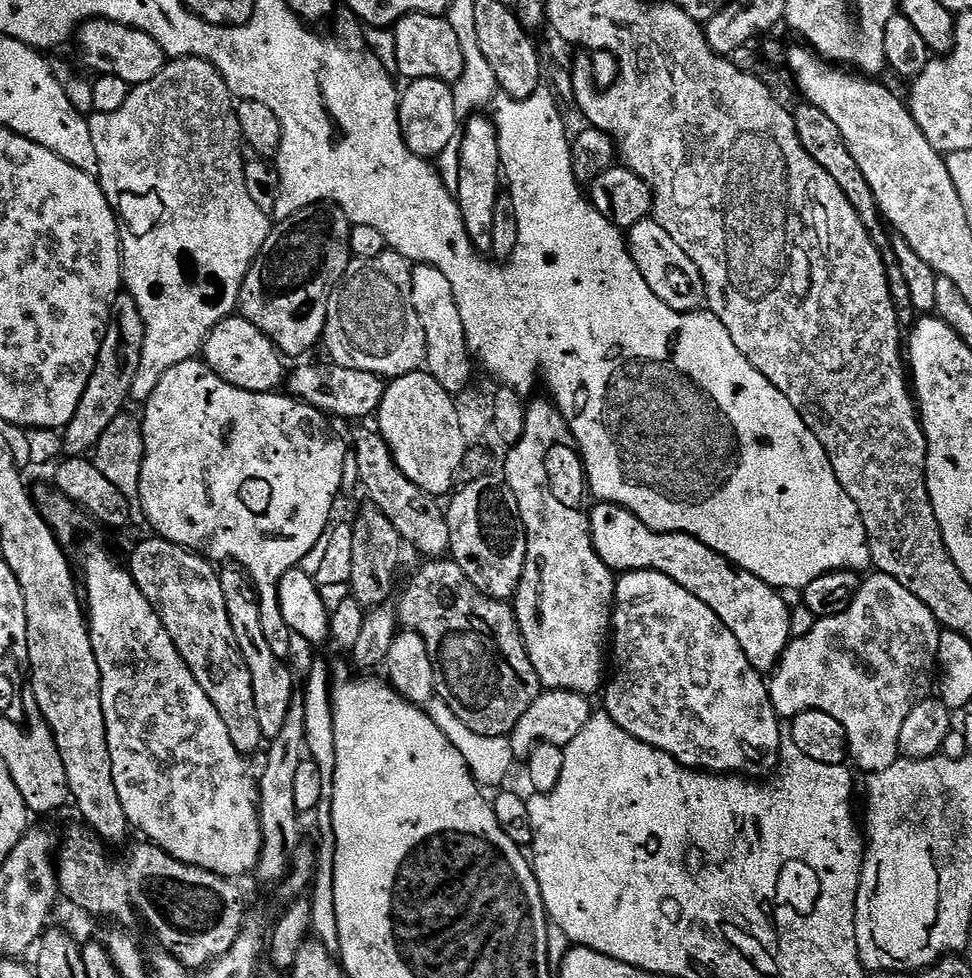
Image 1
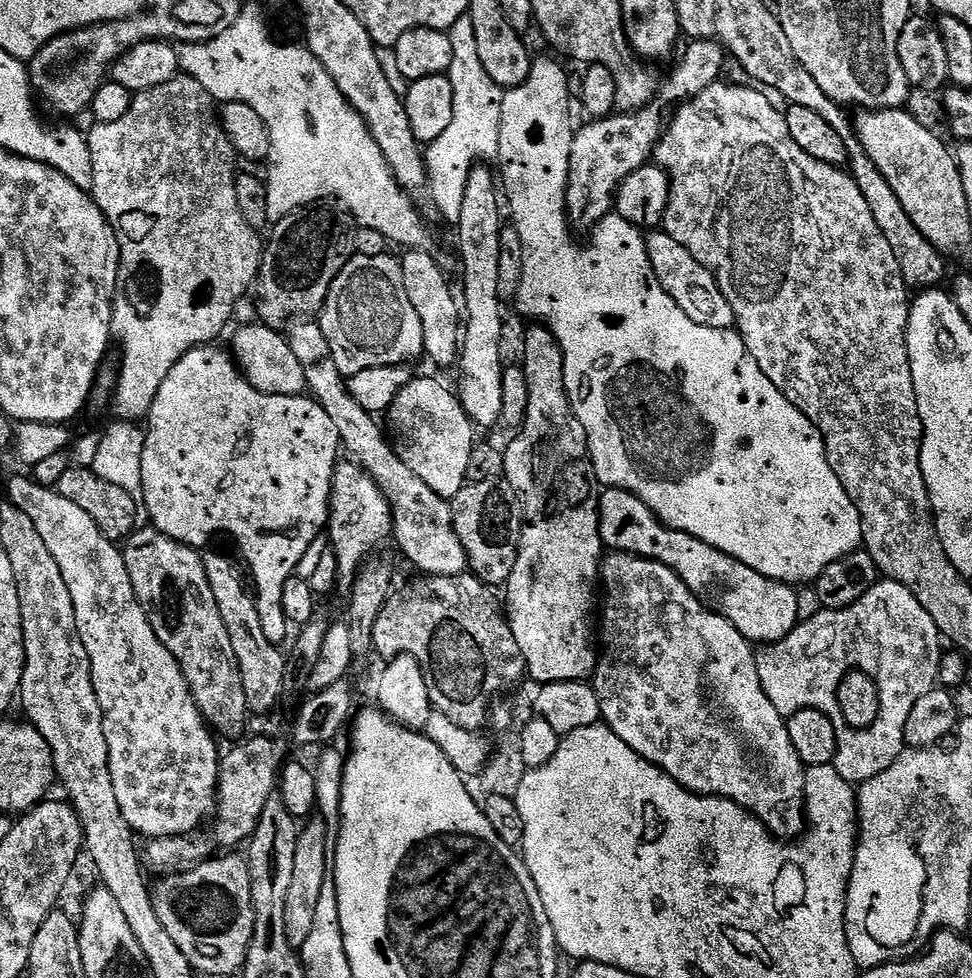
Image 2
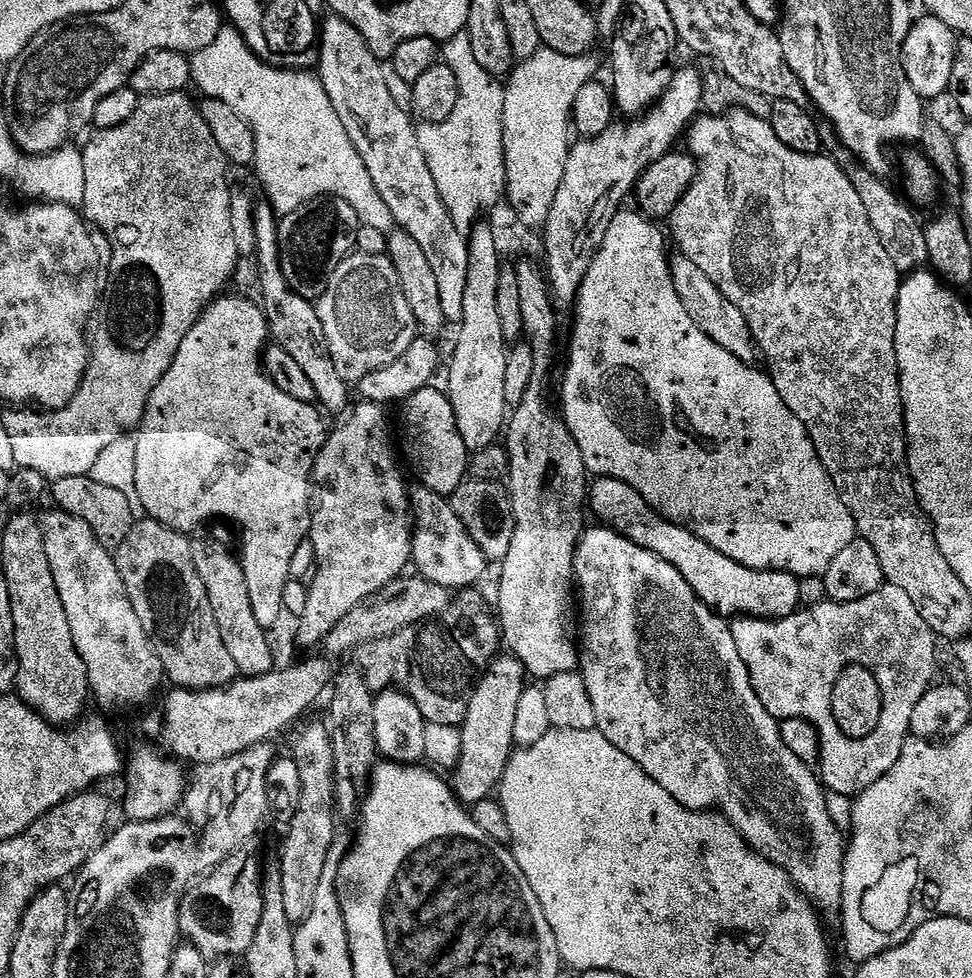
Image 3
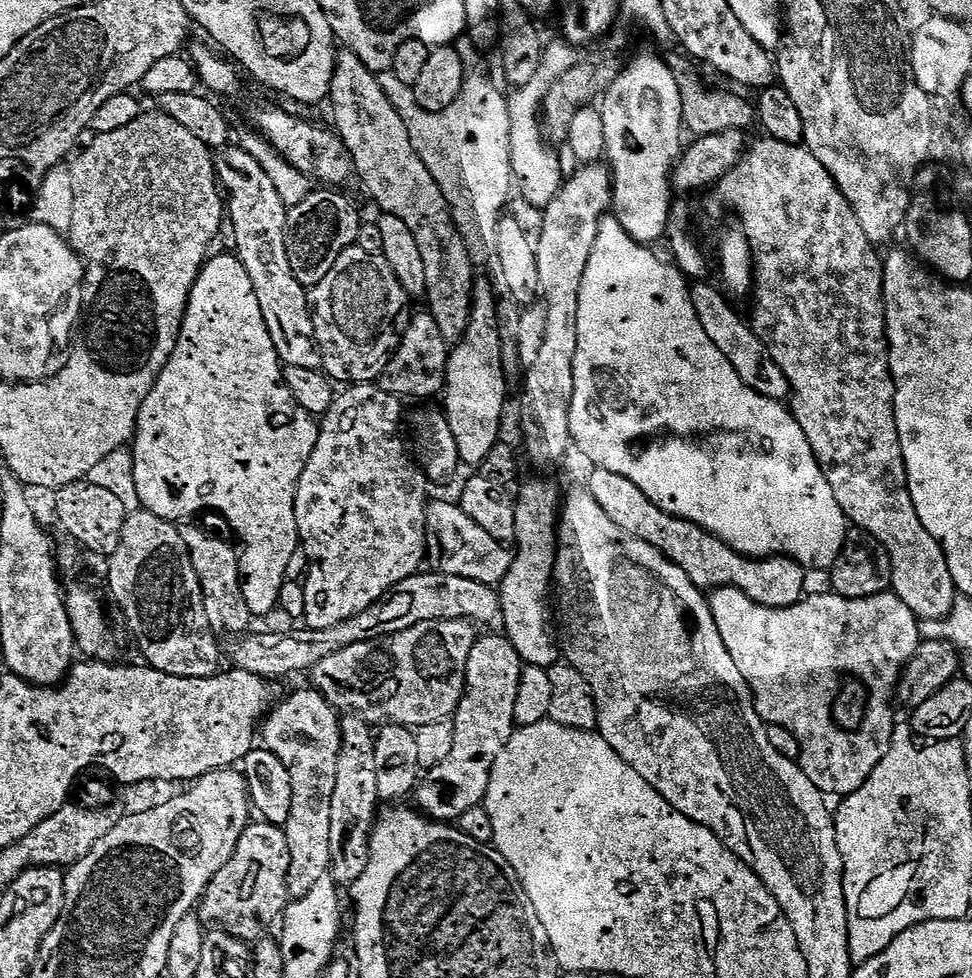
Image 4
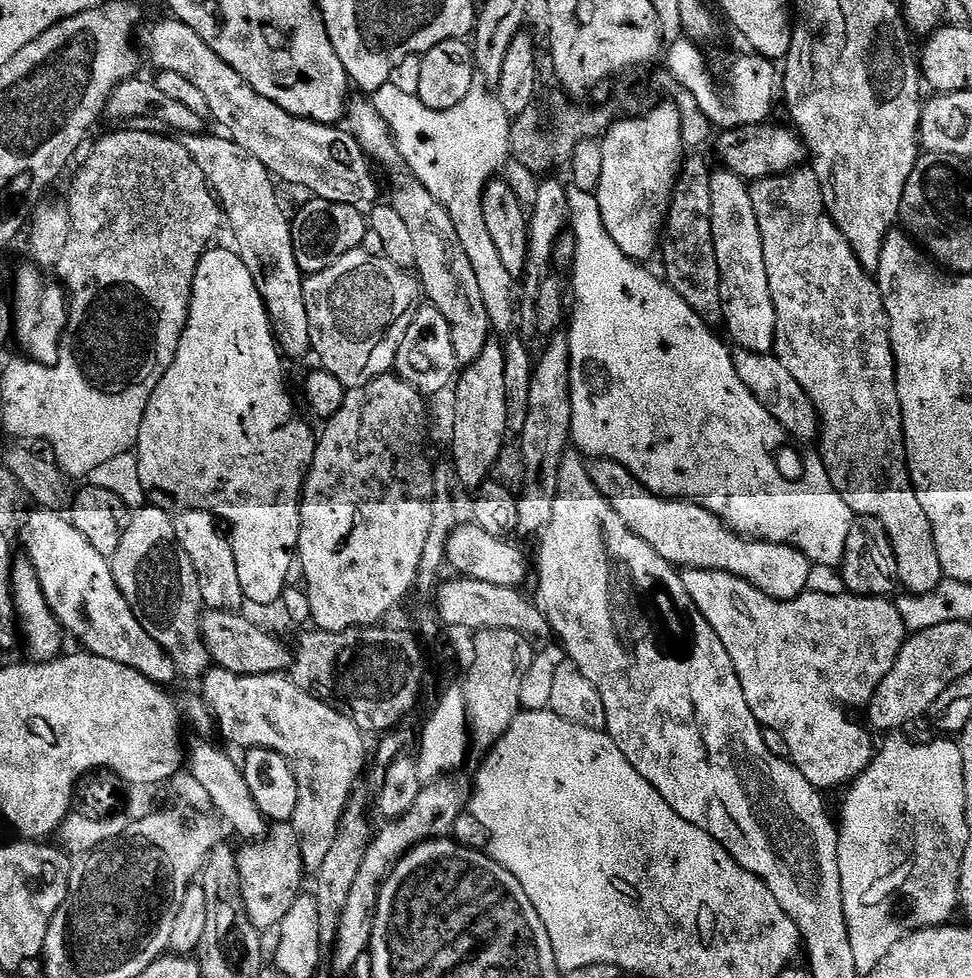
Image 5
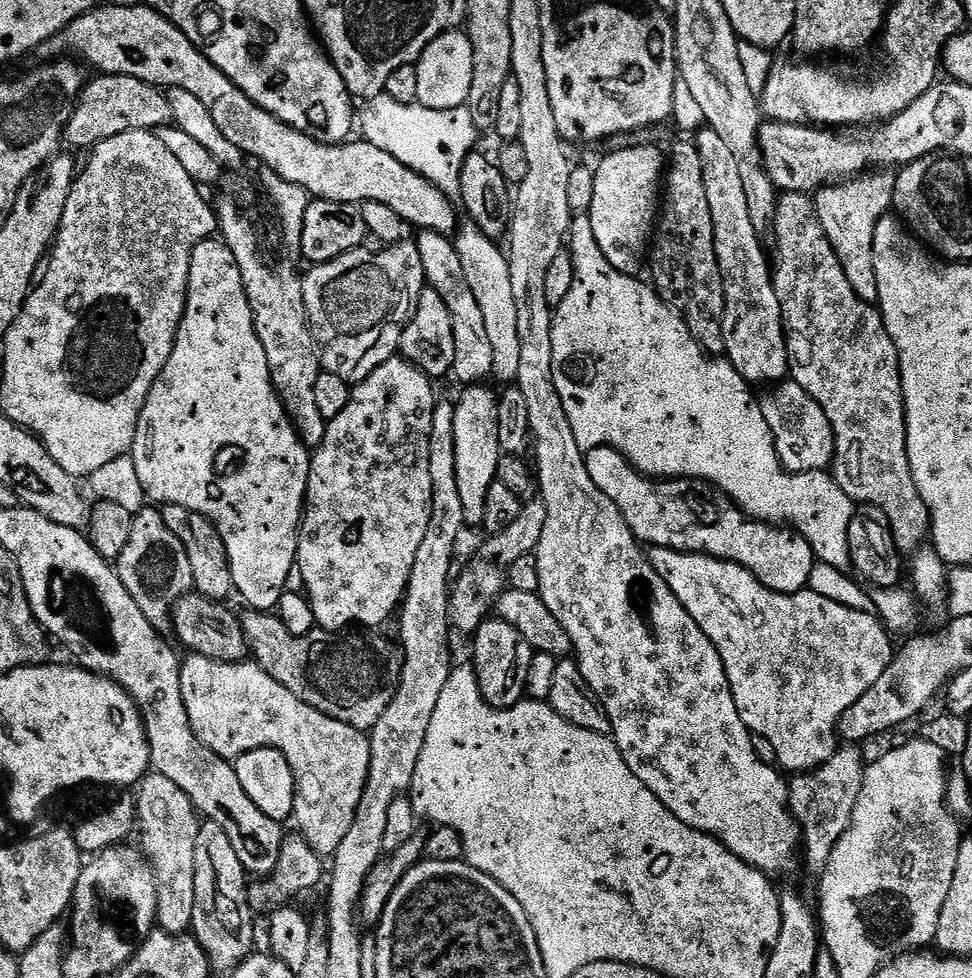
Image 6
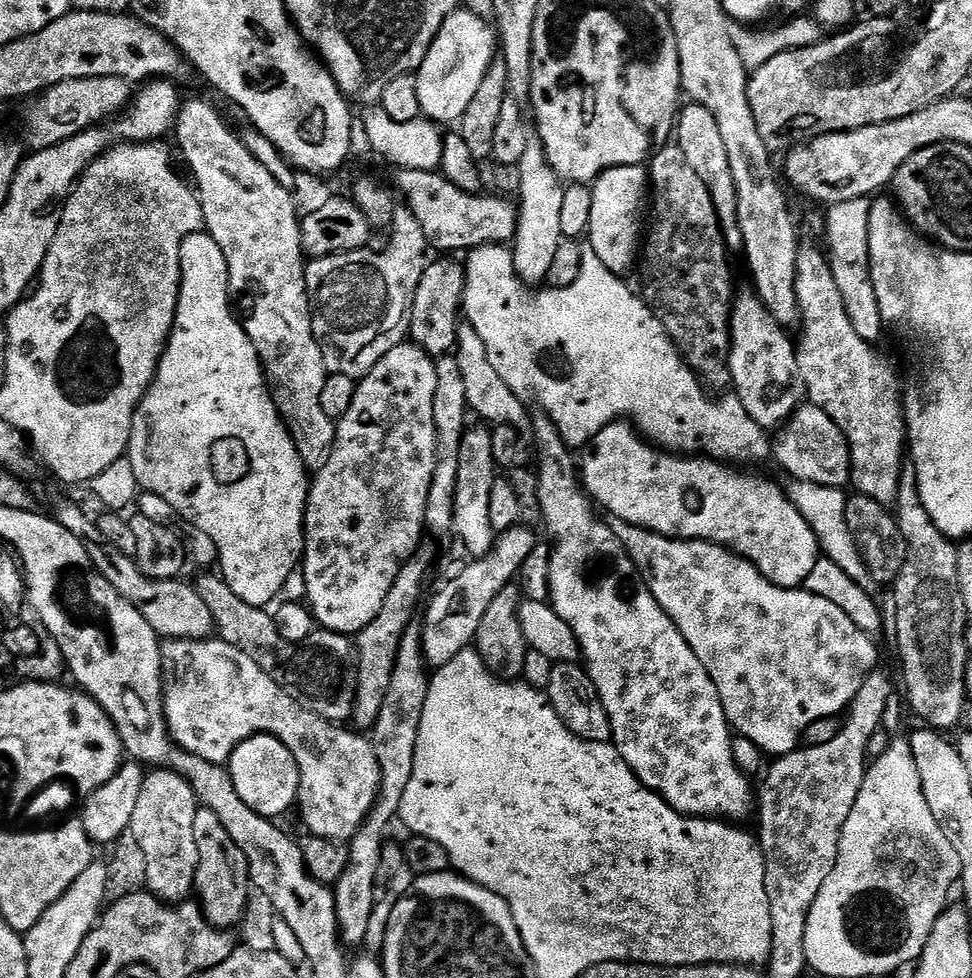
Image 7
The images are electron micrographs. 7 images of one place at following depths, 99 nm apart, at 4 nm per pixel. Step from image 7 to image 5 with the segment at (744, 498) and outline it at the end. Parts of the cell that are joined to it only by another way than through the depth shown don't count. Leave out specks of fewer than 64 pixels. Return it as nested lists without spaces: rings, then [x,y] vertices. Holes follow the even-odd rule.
[[[597,459],[591,465],[590,475],[594,486],[614,506],[618,518],[646,546],[650,546],[666,562],[677,569],[697,568],[729,572],[762,590],[775,600],[793,600],[808,591],[812,561],[794,546],[772,544],[768,540],[749,540],[733,532],[723,520],[693,500],[673,500],[667,496],[655,496],[642,486],[622,465],[613,460]]]

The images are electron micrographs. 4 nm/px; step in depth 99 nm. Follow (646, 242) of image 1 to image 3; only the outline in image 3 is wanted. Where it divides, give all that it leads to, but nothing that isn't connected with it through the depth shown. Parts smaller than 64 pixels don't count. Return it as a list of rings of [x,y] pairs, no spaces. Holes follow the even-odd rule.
[[[676,254],[671,257],[670,263],[674,290],[678,290],[678,298],[682,298],[682,306],[686,306],[690,318],[694,318],[696,325],[710,338],[714,338],[718,346],[730,350],[734,358],[738,358],[744,364],[755,365],[758,360],[756,339],[752,336],[742,310],[738,310],[738,306],[726,299],[718,290],[718,286],[714,286],[714,282],[706,278],[706,274],[702,274],[702,270],[694,266],[694,262],[690,262],[690,258]]]

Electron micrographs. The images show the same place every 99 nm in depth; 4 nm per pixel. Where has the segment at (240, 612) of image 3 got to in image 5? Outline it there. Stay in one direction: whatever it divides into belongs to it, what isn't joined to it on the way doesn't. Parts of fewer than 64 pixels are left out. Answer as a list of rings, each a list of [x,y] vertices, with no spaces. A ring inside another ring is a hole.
[[[185,508],[177,511],[172,521],[174,534],[178,534],[178,542],[182,542],[182,550],[186,550],[190,562],[194,562],[194,574],[198,574],[198,586],[202,590],[205,609],[240,612],[246,604],[242,581],[238,578],[232,541],[225,533],[224,536],[220,533],[221,525],[217,517],[211,512]]]

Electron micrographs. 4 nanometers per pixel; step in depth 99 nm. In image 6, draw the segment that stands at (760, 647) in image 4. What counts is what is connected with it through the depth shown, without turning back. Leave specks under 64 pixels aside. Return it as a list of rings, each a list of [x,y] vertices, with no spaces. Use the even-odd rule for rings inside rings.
[[[653,547],[647,549],[646,555],[654,570],[658,570],[662,582],[674,590],[678,602],[686,606],[690,618],[698,622],[702,634],[706,634],[715,646],[722,658],[736,709],[742,714],[742,722],[746,722],[753,736],[770,741],[776,764],[791,774],[811,772],[824,765],[838,747],[838,725],[842,714],[850,710],[850,706],[854,706],[878,678],[882,678],[892,663],[893,637],[879,616],[868,610],[847,608],[809,590],[794,594],[775,592],[762,586],[750,570],[729,560]]]

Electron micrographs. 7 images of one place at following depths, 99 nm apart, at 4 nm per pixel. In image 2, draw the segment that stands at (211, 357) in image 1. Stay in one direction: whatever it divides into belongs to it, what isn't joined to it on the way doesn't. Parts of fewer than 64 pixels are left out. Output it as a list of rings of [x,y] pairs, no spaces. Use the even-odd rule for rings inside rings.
[[[259,322],[244,324],[232,336],[230,355],[244,379],[250,382],[250,386],[254,386],[254,390],[271,396],[305,395],[308,387],[306,373],[302,370],[303,365],[298,362],[297,355],[288,345],[287,335],[283,331]]]

